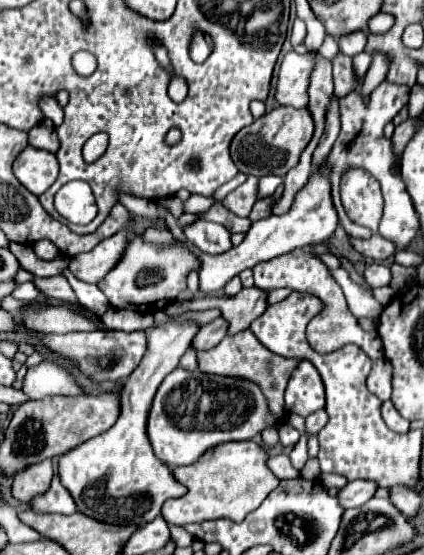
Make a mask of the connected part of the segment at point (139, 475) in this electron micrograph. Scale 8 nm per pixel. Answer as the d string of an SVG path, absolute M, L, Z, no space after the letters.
M165 323L149 327L145 331L147 353L125 383L119 421L99 437L59 455L61 485L71 493L81 513L113 525L139 525L153 521L167 499L187 493L187 487L175 481L173 469L153 453L147 435L147 417L159 383L179 367L179 359L191 345L197 329L195 323Z

